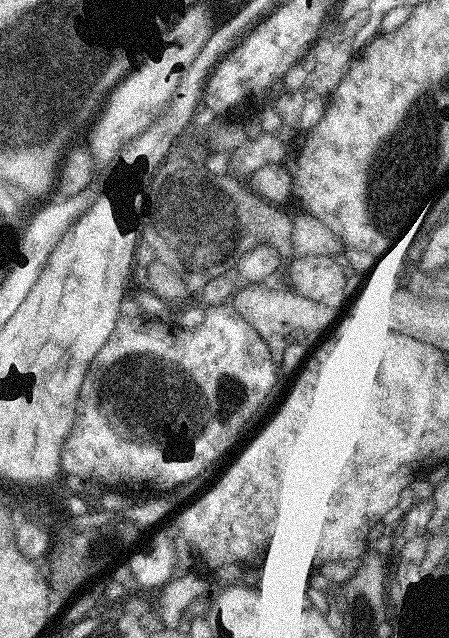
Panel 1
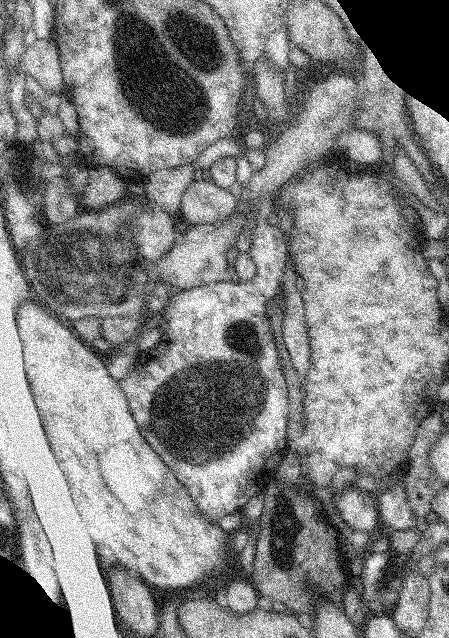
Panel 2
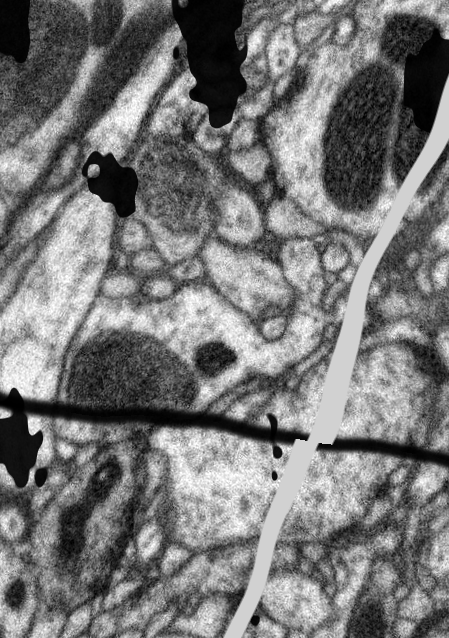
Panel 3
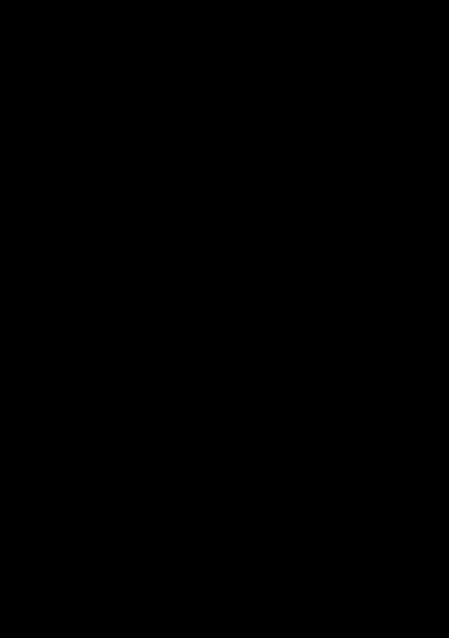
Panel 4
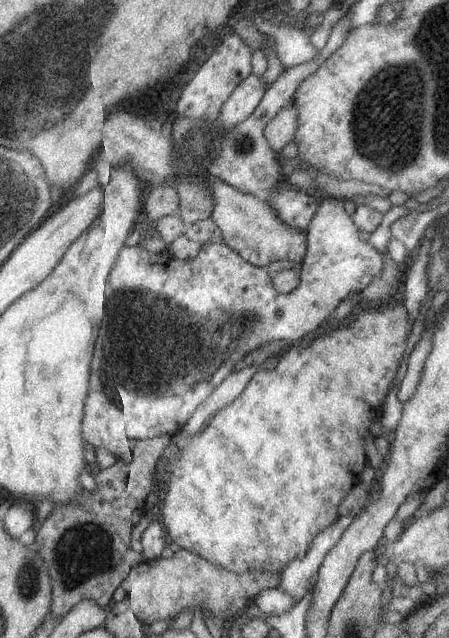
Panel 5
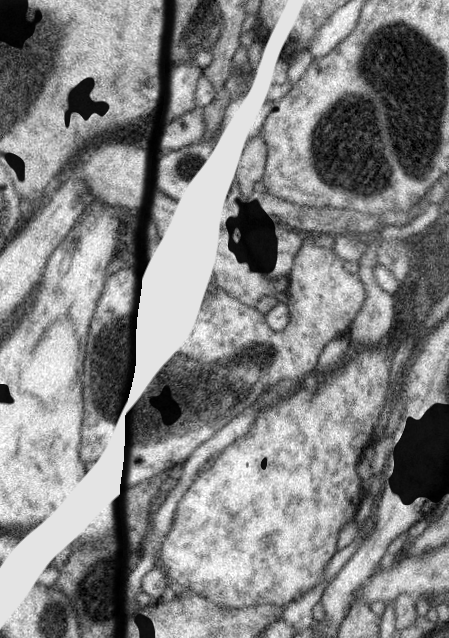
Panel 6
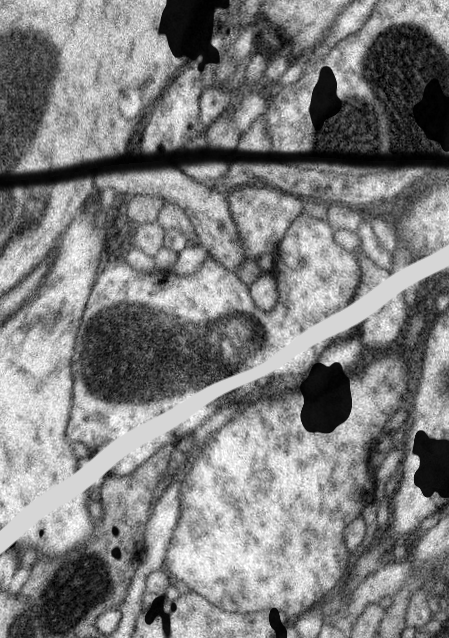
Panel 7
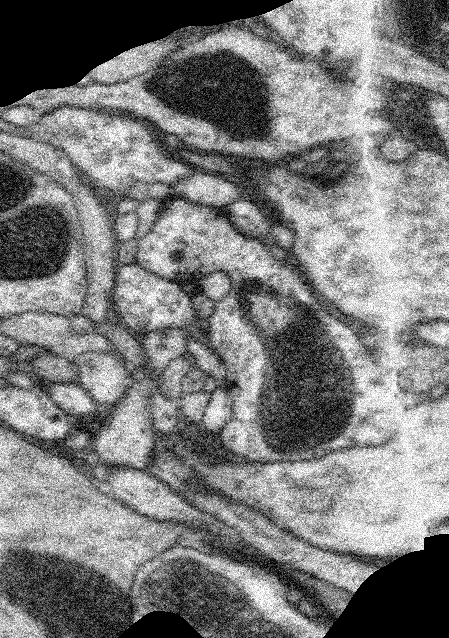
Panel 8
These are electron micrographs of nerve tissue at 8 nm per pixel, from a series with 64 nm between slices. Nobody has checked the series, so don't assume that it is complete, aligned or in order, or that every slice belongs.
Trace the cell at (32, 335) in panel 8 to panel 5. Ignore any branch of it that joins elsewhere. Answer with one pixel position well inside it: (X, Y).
(280, 131)

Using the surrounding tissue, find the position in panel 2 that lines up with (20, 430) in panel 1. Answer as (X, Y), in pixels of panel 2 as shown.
(157, 531)

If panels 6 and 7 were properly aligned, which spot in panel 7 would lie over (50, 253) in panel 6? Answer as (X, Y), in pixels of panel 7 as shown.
(53, 243)

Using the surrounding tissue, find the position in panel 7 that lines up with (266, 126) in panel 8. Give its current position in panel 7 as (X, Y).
(434, 405)

